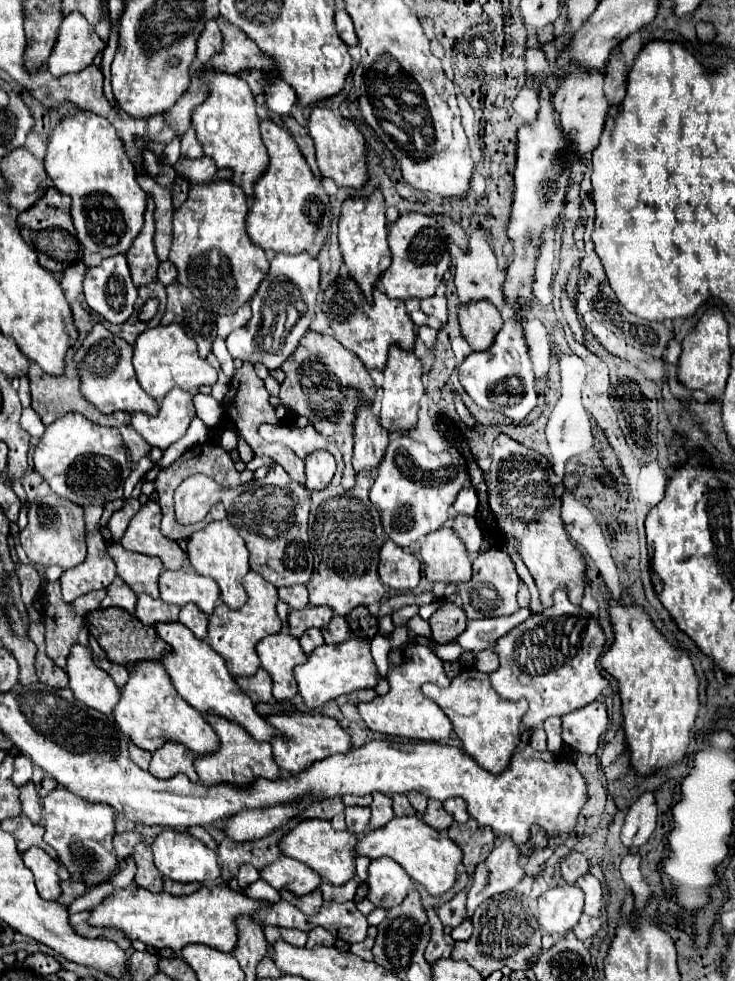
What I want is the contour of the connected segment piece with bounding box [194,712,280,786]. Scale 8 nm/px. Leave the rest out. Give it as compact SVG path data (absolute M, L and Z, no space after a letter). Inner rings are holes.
M208 712L204 716L208 720L208 724L214 728L214 732L218 734L220 738L220 750L218 752L212 752L212 754L204 754L204 756L198 756L194 760L194 768L202 780L202 784L206 786L212 786L216 782L232 782L232 784L238 784L238 786L244 786L246 782L254 780L254 778L278 778L280 776L280 768L276 766L274 758L272 758L272 748L270 744L266 742L258 742L254 740L242 726L214 714L214 712Z

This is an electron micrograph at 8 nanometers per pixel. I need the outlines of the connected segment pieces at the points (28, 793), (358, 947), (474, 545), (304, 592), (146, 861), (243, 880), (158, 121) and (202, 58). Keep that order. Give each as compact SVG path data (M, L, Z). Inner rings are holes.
M26 782L24 786L20 786L20 800L22 800L22 812L34 822L38 824L42 820L42 806L40 806L40 798L36 792L34 782Z
M366 938L364 942L358 942L358 944L352 944L350 950L360 956L362 960L372 960L372 946L374 946L374 938Z
M458 516L458 518L454 518L454 532L458 534L458 538L464 542L464 546L468 548L468 552L472 552L472 554L476 554L478 550L480 550L480 546L482 546L482 530L480 530L480 526L476 524L476 520L472 518L472 522L468 520L468 516ZM460 520L464 520L462 522L462 526L460 526Z
M294 584L294 586L282 586L278 588L278 596L288 602L290 608L304 608L308 604L308 588L306 584Z
M136 852L136 876L134 884L140 888L146 888L150 892L162 892L162 876L158 874L154 862L152 862L152 852Z
M244 864L244 866L240 866L236 878L238 878L238 884L244 888L244 886L250 886L252 882L256 882L260 878L260 874L252 864Z
M154 114L148 118L148 140L158 144L168 144L174 140L174 130L164 126L162 114Z
M216 20L206 22L206 26L204 26L204 30L202 30L200 38L198 38L198 44L196 44L198 46L196 60L206 64L212 58L212 54L216 54L220 50L220 44L222 44L222 34L220 34L220 30L216 26Z

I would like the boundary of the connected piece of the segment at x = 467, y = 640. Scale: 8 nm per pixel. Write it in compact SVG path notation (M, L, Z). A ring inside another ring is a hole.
M520 608L520 610L514 612L512 616L482 618L482 620L468 622L466 630L456 638L456 642L458 642L466 652L486 650L486 648L494 646L494 642L496 642L500 636L504 636L506 632L510 632L516 624L520 624L522 620L526 620L530 614L532 614L530 608Z

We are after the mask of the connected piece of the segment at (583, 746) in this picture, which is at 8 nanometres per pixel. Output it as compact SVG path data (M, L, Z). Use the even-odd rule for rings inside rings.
M600 700L562 716L562 740L578 754L592 756L608 726L606 708Z

